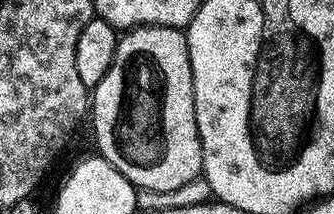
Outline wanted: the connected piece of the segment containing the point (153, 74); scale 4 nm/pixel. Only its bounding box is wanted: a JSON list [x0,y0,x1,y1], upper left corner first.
[93,25,203,192]

